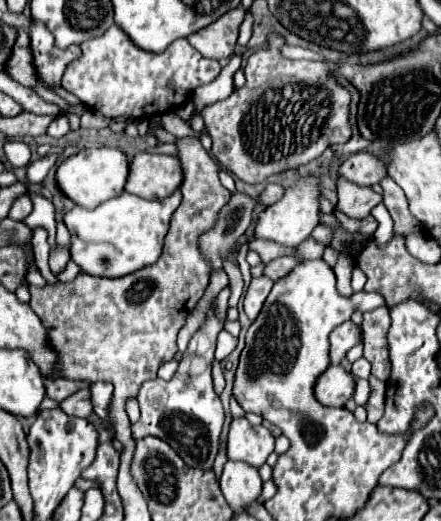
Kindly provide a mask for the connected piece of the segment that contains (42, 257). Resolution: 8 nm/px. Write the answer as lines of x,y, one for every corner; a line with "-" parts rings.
36,228
34,230
34,238
32,238
32,246
34,246
34,256
36,256
36,264
42,272
42,276
48,280
48,284
58,284
56,276
50,272
50,266
48,266
48,250
50,250
50,244
48,244
48,234
44,228

